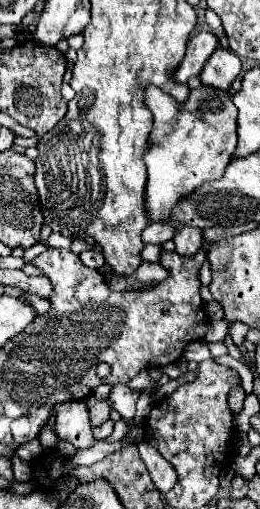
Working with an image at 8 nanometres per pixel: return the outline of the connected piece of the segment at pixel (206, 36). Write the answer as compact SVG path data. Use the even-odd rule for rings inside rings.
M200 31L200 33L192 35L188 39L188 45L186 45L186 55L180 61L180 67L176 67L174 77L180 83L186 83L192 75L200 75L204 63L214 53L216 45L218 45L218 39L210 31Z

